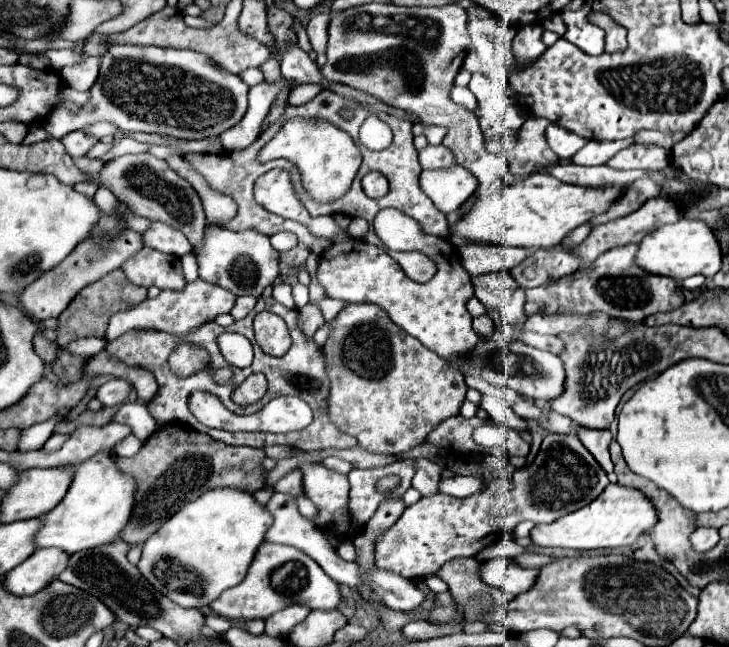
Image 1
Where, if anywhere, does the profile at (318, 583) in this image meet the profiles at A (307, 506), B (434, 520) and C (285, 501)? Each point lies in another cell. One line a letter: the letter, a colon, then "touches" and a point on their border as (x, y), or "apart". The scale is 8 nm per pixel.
A: apart
B: apart
C: touches (309, 556)

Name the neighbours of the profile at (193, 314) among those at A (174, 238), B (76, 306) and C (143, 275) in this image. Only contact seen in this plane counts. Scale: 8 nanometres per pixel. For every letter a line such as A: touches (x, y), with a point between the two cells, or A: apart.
A: apart
B: touches (121, 311)
C: touches (174, 290)

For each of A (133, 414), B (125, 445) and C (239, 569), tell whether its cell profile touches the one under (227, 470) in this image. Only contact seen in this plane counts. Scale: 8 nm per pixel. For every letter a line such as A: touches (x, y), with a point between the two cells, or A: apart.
A: touches (152, 433)
B: touches (132, 455)
C: touches (195, 499)

